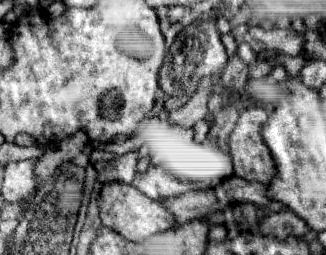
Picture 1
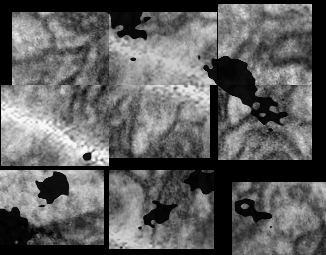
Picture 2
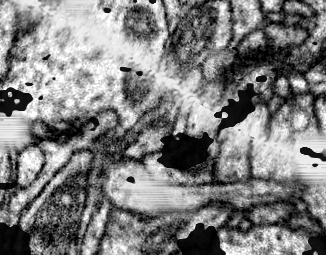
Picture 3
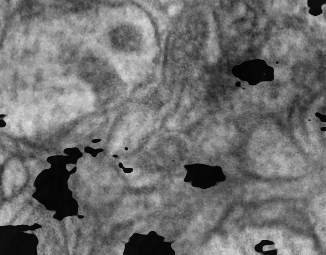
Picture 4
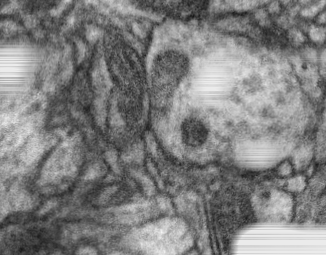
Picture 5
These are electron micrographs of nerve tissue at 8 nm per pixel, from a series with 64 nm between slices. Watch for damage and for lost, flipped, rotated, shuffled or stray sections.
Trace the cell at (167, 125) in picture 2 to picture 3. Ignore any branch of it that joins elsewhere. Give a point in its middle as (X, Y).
(153, 140)

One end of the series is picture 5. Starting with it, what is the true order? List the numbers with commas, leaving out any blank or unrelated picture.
5, 1, 3, 4, 2

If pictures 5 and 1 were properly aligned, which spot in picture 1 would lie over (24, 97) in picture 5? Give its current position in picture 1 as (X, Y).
(292, 74)

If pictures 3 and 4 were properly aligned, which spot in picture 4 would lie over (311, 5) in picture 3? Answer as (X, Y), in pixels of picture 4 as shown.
(287, 15)

